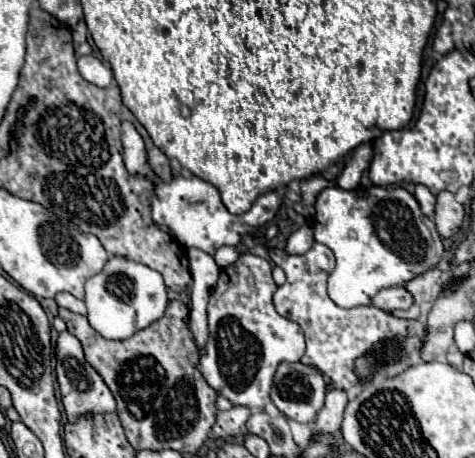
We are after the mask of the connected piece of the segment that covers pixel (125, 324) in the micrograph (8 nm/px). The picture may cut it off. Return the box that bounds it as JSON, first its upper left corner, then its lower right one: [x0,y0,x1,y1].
[86,257,168,339]

